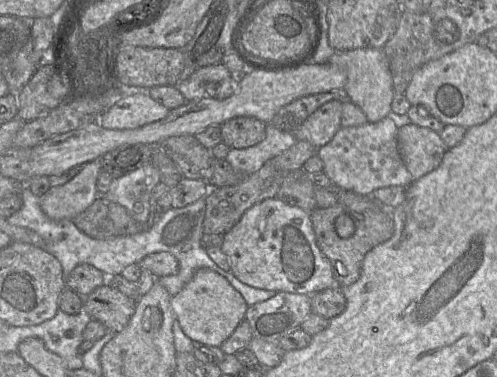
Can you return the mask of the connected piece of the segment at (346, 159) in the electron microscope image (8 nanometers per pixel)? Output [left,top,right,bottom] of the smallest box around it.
[316,117,413,197]

